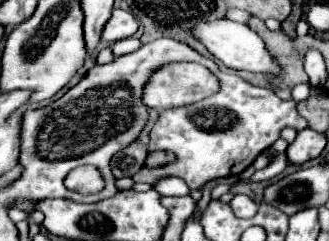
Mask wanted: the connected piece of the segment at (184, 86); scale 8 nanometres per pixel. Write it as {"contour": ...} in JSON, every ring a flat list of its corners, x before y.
{"contour":[[171,63,171,65,163,65,151,75,143,91,143,101,151,109,165,111,165,109,197,103,205,97,215,95,215,91,219,91,219,79,207,67,199,63]]}

